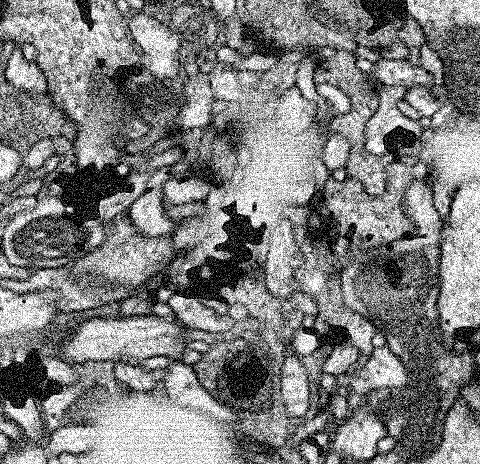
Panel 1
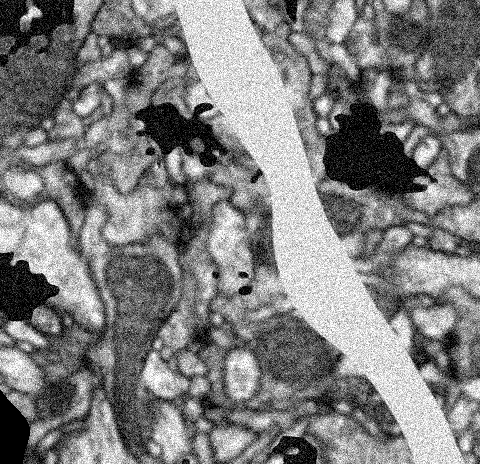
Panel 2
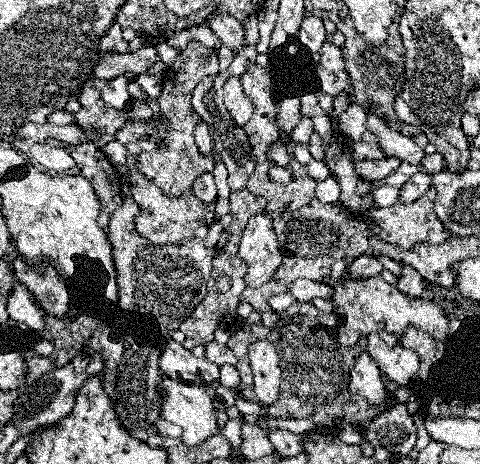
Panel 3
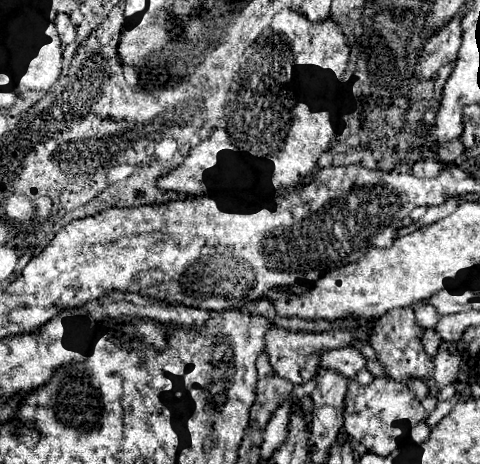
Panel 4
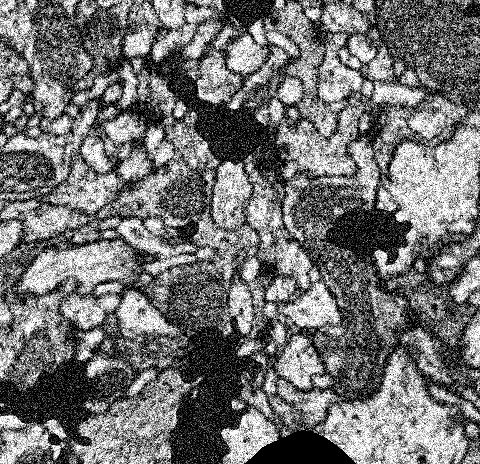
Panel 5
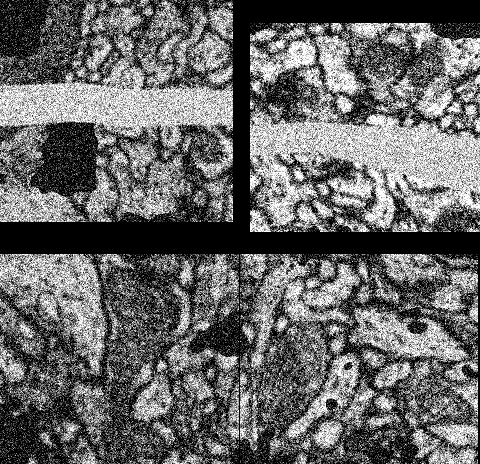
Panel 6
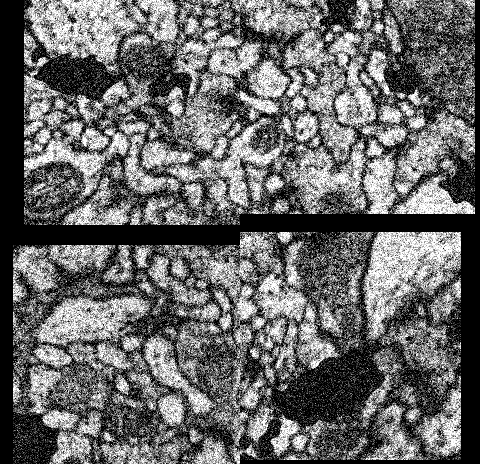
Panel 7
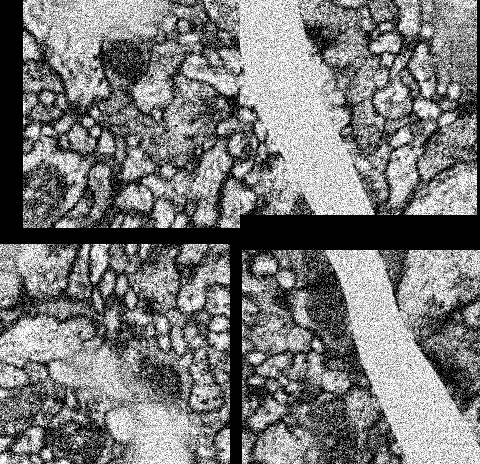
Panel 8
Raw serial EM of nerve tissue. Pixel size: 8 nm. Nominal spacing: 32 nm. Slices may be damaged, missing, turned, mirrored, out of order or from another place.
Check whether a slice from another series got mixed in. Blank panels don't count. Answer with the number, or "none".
4

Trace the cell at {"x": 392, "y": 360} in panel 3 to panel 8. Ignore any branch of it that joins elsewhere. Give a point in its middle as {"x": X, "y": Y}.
{"x": 62, "y": 373}

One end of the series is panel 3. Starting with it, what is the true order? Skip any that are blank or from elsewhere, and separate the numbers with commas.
3, 2, 5, 1, 6, 7, 8

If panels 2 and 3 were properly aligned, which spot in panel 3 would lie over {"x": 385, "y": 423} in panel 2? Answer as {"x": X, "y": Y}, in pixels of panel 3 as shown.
{"x": 392, "y": 446}

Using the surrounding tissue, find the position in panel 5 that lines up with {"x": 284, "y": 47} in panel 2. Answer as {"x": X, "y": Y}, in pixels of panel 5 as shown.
{"x": 229, "y": 34}

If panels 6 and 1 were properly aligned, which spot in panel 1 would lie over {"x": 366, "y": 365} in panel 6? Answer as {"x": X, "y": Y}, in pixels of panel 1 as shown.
{"x": 157, "y": 370}

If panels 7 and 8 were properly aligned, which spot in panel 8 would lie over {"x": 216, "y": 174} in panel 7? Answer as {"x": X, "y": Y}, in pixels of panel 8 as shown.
{"x": 190, "y": 190}

